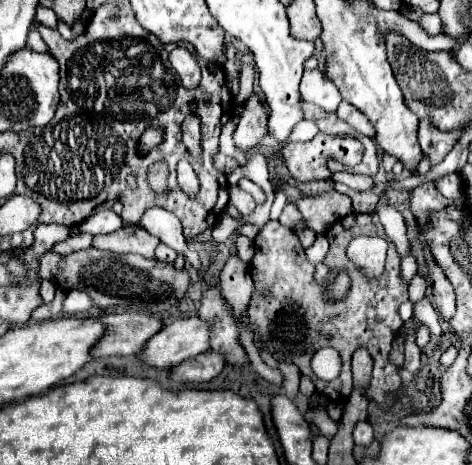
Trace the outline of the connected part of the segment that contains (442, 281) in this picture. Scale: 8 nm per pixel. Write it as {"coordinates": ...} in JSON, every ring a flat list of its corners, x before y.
{"coordinates":[[426,246,426,262,428,262,428,272,430,272,430,280,434,286,434,306,440,312,442,320,450,322,456,314,456,300,454,300,454,288,452,284,448,284,448,278,444,276,442,268,434,262,428,246]]}

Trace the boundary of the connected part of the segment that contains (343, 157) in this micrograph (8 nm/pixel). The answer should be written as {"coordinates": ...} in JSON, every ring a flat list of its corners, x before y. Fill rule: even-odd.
{"coordinates":[[320,134,310,142,292,142,286,146,286,164,296,182,328,180,326,160,334,158,342,164,358,164,364,148,352,134,326,136]]}

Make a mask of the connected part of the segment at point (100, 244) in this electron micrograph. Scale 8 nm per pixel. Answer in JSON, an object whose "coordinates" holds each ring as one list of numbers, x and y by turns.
{"coordinates":[[124,226,112,234,96,236,92,240,94,248,110,250,116,254,140,254,148,260,154,260,154,250,158,244,160,240,148,234,142,226]]}

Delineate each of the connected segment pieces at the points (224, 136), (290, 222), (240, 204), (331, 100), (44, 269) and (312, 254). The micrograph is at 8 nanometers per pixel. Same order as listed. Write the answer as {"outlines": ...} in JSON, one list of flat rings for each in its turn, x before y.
{"outlines":[[[230,118,224,126,222,126,222,134,220,134,220,152,224,152,226,156,232,156,236,158,240,164,244,162,244,152,238,152,234,142,232,142,232,132,236,130,236,124,238,124,238,118]],[[286,204,284,206,284,210,282,210,282,216,280,216,280,222,284,224,284,226,288,226,288,228,292,228,298,220,302,218,302,214,300,214,300,210,298,210,298,206,296,204]],[[230,186,228,192,230,192,230,204,234,204,242,214,250,214,250,212,256,208,254,198,252,198,248,192,244,192,242,188]],[[320,70,304,72,300,82,300,94,306,102,312,102,326,112,336,112,338,104,342,102,342,96,336,84,332,84,332,80,328,80,326,74]],[[51,250,46,252,42,258,40,258,40,266,37,276,40,280,50,280,55,284,55,276,58,273,58,264,63,256,52,252]],[[318,234,318,236,316,236,316,242,312,244,312,248,306,250,306,256,308,256,308,260,310,260,316,268,320,268,326,252,328,252,328,240,326,240,324,234]]]}

